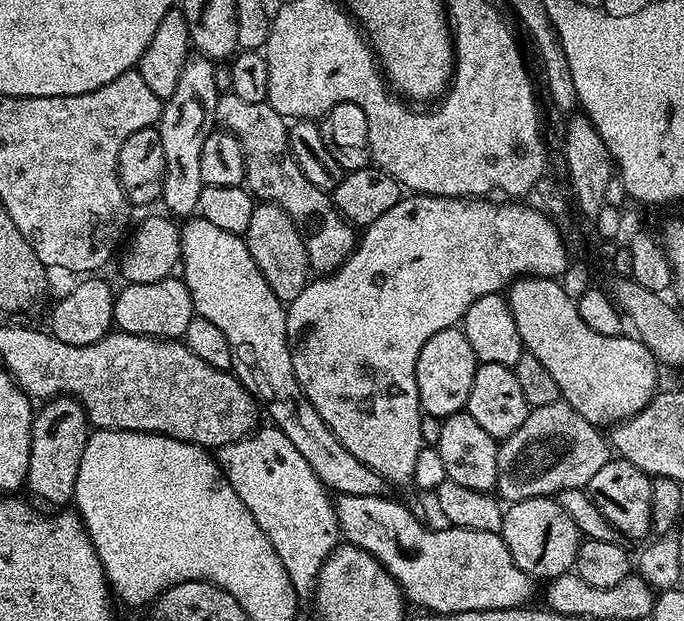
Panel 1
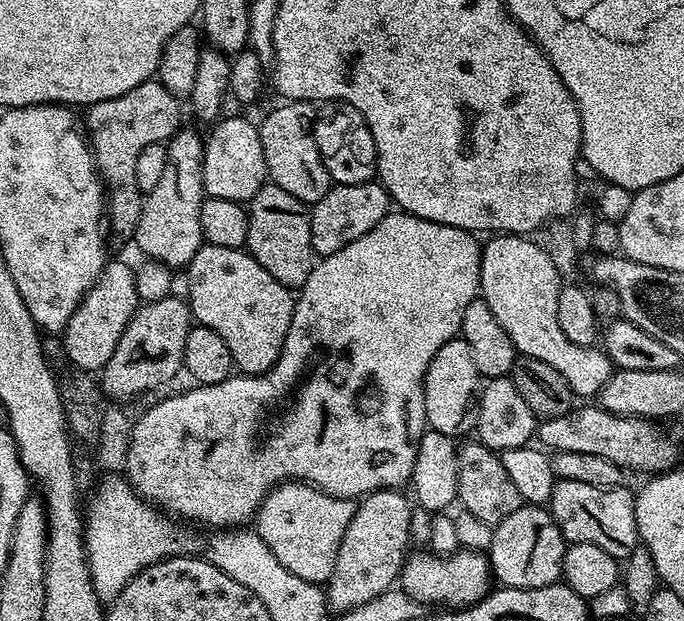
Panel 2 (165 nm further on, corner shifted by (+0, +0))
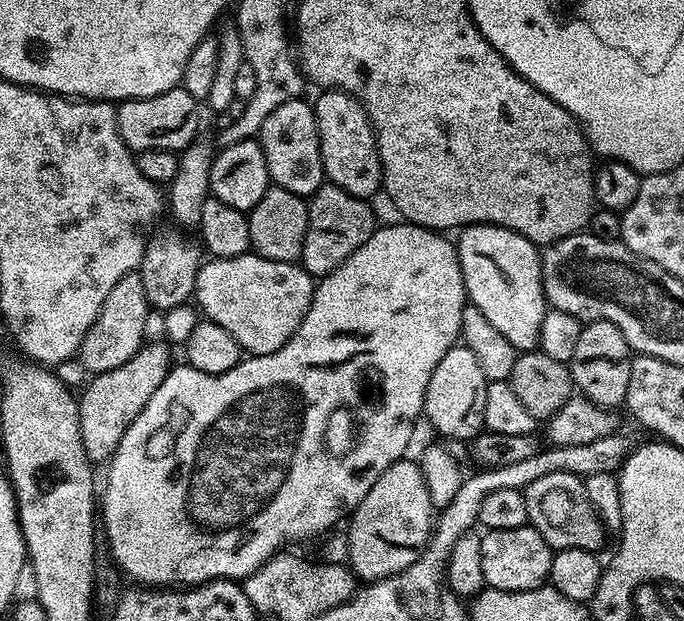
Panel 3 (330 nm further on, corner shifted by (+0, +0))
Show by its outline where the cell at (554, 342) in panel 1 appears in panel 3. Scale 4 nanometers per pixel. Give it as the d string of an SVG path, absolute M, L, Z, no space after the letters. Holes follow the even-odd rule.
M469 224L459 233L460 240L455 241L458 262L464 279L467 299L500 331L510 346L520 352L533 351L540 342L540 327L546 311L544 284L542 282L542 252L522 234L497 224Z

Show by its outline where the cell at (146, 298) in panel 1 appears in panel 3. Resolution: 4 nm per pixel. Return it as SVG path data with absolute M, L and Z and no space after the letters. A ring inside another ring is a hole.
M145 343L144 347L134 354L134 358L130 358L130 362L122 362L118 370L92 376L83 385L84 393L79 393L78 396L80 433L82 446L93 465L100 466L112 459L112 455L118 450L118 442L122 442L126 430L132 428L134 418L142 414L154 390L158 390L158 386L166 382L166 374L172 371L174 359L172 360L171 354L168 353L169 345L164 344Z

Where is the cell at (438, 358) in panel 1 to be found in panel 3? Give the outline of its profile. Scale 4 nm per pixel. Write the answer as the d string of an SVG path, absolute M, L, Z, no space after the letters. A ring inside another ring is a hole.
M457 346L446 350L446 355L442 362L434 366L434 370L428 374L428 385L426 394L422 398L422 412L428 420L444 436L449 436L452 440L465 440L471 442L485 431L484 411L486 410L486 390L488 389L488 380L482 374L482 366L478 366L478 361L474 359L474 354L463 346Z

